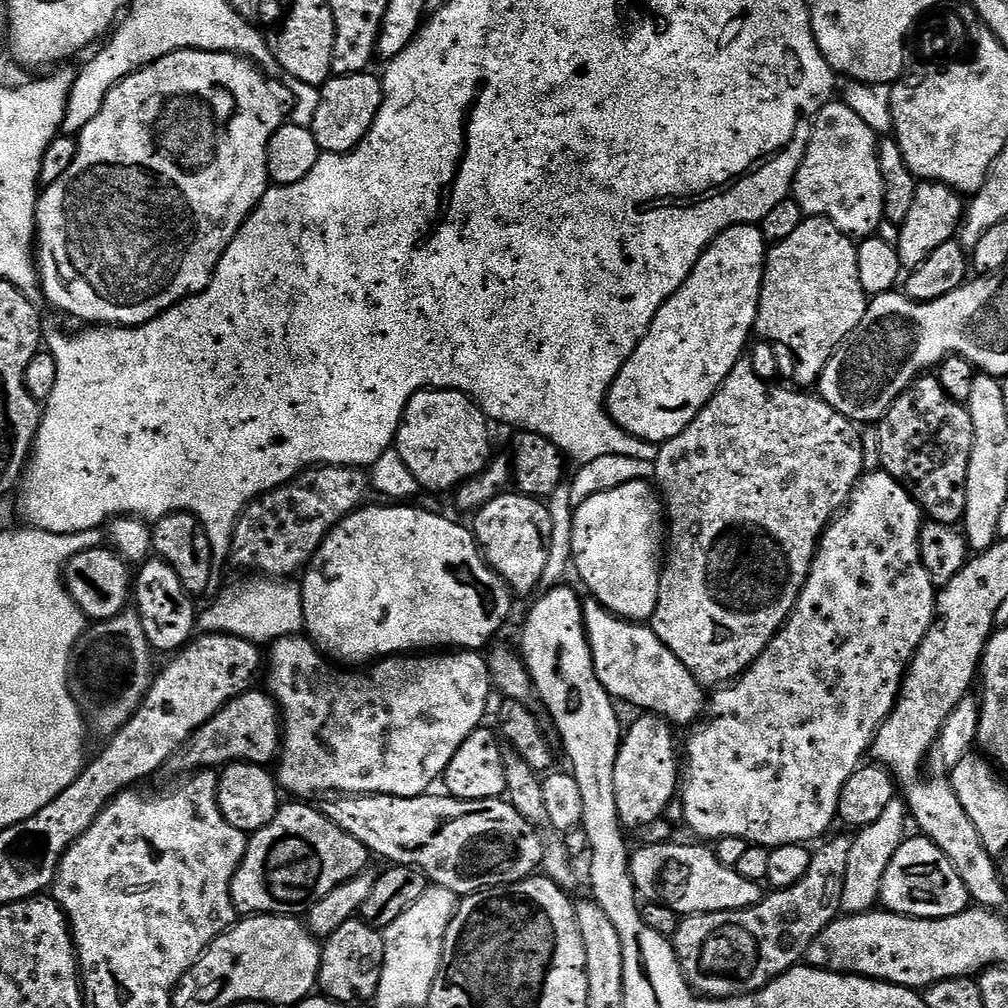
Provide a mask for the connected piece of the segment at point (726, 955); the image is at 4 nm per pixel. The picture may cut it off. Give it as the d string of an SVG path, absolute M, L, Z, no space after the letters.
M847 835L845 837L836 836L833 840L827 840L825 839L819 845L819 847L821 846L820 849L815 849L812 852L810 870L806 870L806 874L802 874L802 879L799 882L794 882L794 886L769 891L763 900L758 901L754 906L743 908L741 912L700 912L697 916L685 916L681 919L676 935L671 937L671 941L672 947L676 950L678 962L682 966L682 974L687 978L688 984L692 987L693 992L710 1000L728 1000L732 996L749 996L751 992L760 991L771 980L778 979L784 972L788 972L790 969L797 967L807 957L808 948L814 942L814 938L818 938L818 934L822 934L822 930L826 930L826 926L830 926L841 915L842 886L846 883L846 865L848 859L850 859L850 846L852 842Z

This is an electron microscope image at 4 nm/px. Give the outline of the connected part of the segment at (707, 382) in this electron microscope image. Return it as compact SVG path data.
M755 224L728 228L705 248L686 282L682 282L675 294L660 307L648 332L640 339L639 346L622 366L612 389L608 391L608 414L623 432L659 446L682 434L682 430L698 418L722 382L726 382L728 369L736 365L740 354L736 352L742 351L748 344L748 335L753 335L760 287L764 281L765 259L764 233Z

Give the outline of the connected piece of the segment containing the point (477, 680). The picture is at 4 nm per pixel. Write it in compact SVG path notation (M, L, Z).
M297 634L295 636L287 636L281 640L275 641L271 645L270 651L272 653L267 653L266 660L266 672L268 668L268 684L267 687L270 689L270 695L273 700L276 701L278 705L278 711L282 717L282 747L278 753L278 765L280 764L280 772L278 771L278 784L285 793L293 792L293 797L296 798L312 798L308 796L320 796L323 797L325 794L351 794L353 796L397 796L398 798L410 798L411 796L422 796L429 791L428 788L432 783L439 781L443 777L446 766L450 766L450 758L454 758L454 754L458 754L458 746L462 746L462 742L466 742L466 738L470 738L470 734L475 728L481 727L485 723L484 711L488 708L488 695L494 692L494 685L492 683L492 673L488 670L488 661L485 657L481 655L479 651L476 650L448 650L443 654L401 654L399 656L394 656L391 658L385 658L379 662L373 663L372 676L359 676L359 671L356 670L341 670L339 667L333 666L327 659L322 657L320 650L312 643L311 639L305 638L303 635Z

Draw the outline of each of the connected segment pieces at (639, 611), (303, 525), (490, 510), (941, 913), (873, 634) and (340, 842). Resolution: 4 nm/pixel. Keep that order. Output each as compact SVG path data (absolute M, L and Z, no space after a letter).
M647 480L628 482L626 486L618 486L614 490L606 490L602 494L594 494L594 498L586 498L582 506L572 513L572 559L574 572L580 575L580 580L589 588L591 595L602 606L606 606L609 612L620 616L624 620L633 622L651 621L654 610L658 606L658 586L660 585L660 574L662 571L662 557L666 552L666 509L658 495L657 489Z
M317 466L307 469L295 480L275 488L272 492L265 492L260 499L253 500L244 509L232 535L231 563L236 563L240 568L249 568L252 574L259 574L264 578L292 578L296 571L299 573L316 555L320 543L327 538L329 532L365 503L364 495L369 495L369 492L369 477L361 469L343 466Z
M515 490L495 496L475 513L474 535L480 545L480 554L486 563L499 574L513 593L539 589L542 572L546 567L550 514L543 499L522 496Z
M905 839L890 866L886 866L880 904L889 912L896 912L899 916L915 916L917 920L937 920L965 912L970 906L970 897L958 870L954 870L950 858L946 858L944 851L933 840L919 839Z
M881 470L868 472L860 477L856 487L852 489L852 498L846 507L824 529L820 537L820 547L816 549L816 559L804 589L783 628L766 646L751 668L735 680L717 687L711 693L706 704L706 715L691 729L688 745L683 745L682 752L688 757L682 760L682 775L678 789L678 799L684 804L683 823L693 832L693 837L704 842L715 842L722 838L738 838L745 840L750 846L774 849L787 844L811 845L811 840L819 841L824 831L831 826L832 820L838 816L838 802L842 794L842 786L861 767L863 756L869 755L872 740L876 731L884 725L886 718L896 709L896 700L900 696L900 688L904 684L904 675L908 672L912 660L916 657L918 646L926 638L932 621L936 619L936 598L938 590L930 582L930 574L926 574L926 566L922 566L920 557L920 525L922 509L916 499L897 482L893 476Z
M308 802L281 803L274 818L262 830L251 833L244 860L232 879L232 905L240 914L262 916L295 916L307 913L330 890L353 880L359 872L369 867L370 853L358 838L350 838L346 830L334 826L319 807L311 808Z

